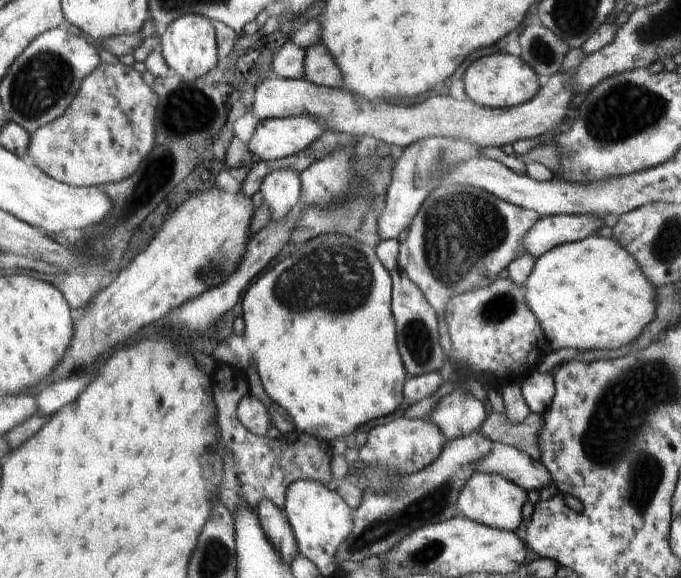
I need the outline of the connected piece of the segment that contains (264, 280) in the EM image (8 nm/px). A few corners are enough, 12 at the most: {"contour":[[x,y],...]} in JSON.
{"contour":[[318,234],[243,293],[214,358],[328,442],[408,377],[390,273]]}

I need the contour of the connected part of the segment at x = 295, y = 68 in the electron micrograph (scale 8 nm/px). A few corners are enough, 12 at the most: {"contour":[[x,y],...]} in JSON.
{"contour":[[292,41],[280,46],[266,73],[304,79],[304,52]]}

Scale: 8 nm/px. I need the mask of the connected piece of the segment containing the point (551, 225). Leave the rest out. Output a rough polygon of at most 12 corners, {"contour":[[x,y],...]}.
{"contour":[[541,215],[522,244],[539,257],[595,235],[594,215]]}

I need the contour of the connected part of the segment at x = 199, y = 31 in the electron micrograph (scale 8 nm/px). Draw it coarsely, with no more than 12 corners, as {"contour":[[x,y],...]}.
{"contour":[[185,14],[161,32],[171,73],[198,80],[217,65],[213,22]]}

